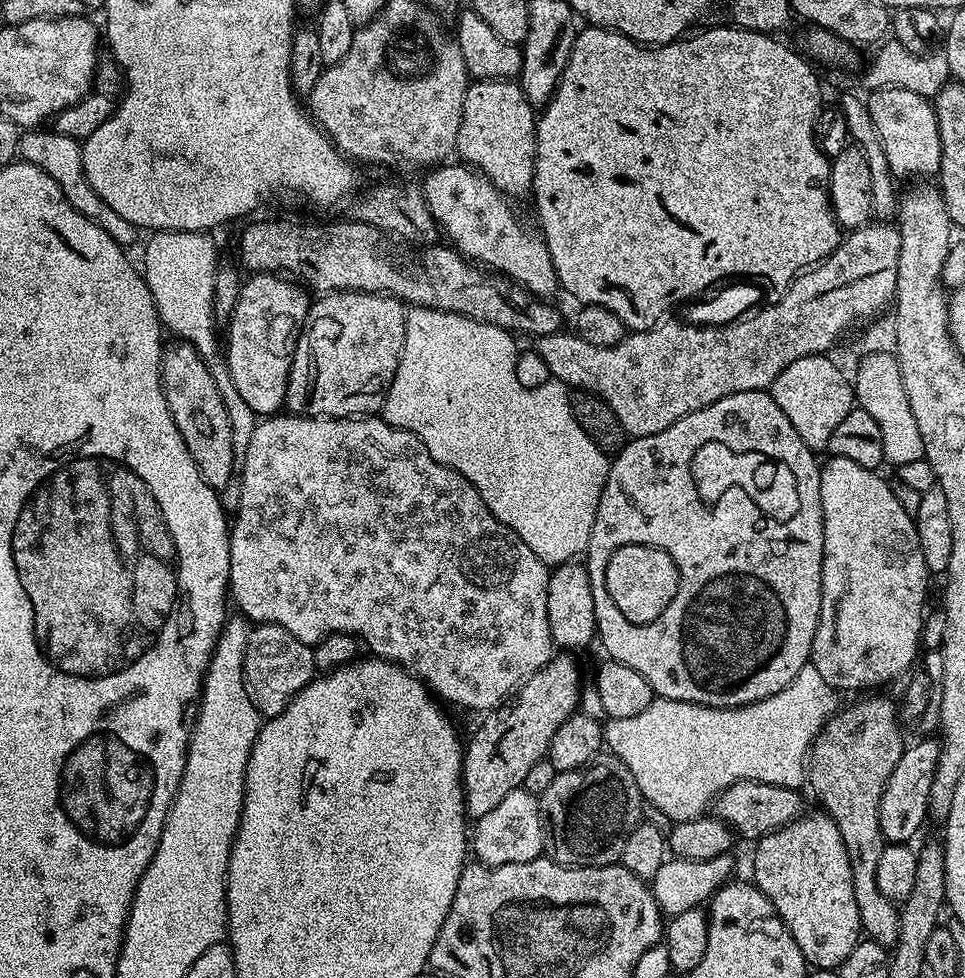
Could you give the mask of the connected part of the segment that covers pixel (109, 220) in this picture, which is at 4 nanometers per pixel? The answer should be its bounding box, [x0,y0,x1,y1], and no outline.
[18,132,138,246]

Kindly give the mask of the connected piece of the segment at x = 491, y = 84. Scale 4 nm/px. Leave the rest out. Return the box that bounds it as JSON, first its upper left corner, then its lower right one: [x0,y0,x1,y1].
[455,78,536,185]

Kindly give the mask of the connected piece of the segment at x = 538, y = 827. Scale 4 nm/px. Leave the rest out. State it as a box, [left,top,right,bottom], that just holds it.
[470,787,546,866]

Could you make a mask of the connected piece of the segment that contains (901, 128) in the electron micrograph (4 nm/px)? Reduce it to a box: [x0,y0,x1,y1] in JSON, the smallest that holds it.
[867,88,942,176]

